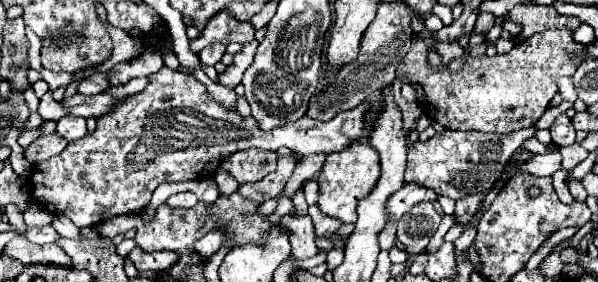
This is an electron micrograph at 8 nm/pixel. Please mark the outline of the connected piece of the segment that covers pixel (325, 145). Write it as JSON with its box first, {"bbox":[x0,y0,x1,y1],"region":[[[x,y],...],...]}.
{"bbox":[32,67,370,227],"region":[[[162,67],[158,73],[148,77],[148,85],[144,91],[128,95],[114,105],[110,113],[104,113],[98,117],[98,127],[94,133],[84,135],[78,141],[72,141],[66,145],[62,153],[56,157],[50,157],[48,161],[42,161],[32,167],[32,199],[36,195],[36,201],[42,203],[50,213],[66,215],[76,227],[92,227],[100,221],[106,221],[114,215],[128,215],[128,213],[140,213],[154,193],[154,189],[168,181],[194,181],[212,175],[218,165],[230,157],[236,151],[260,147],[278,151],[280,147],[288,147],[290,151],[296,151],[300,155],[310,153],[336,153],[348,149],[352,143],[362,139],[364,133],[364,117],[370,111],[370,103],[362,103],[350,111],[338,113],[334,119],[322,123],[310,117],[300,117],[298,121],[274,127],[270,133],[262,133],[252,117],[242,119],[238,113],[226,113],[206,91],[206,87],[196,81],[188,73],[172,71],[168,67]]]}

